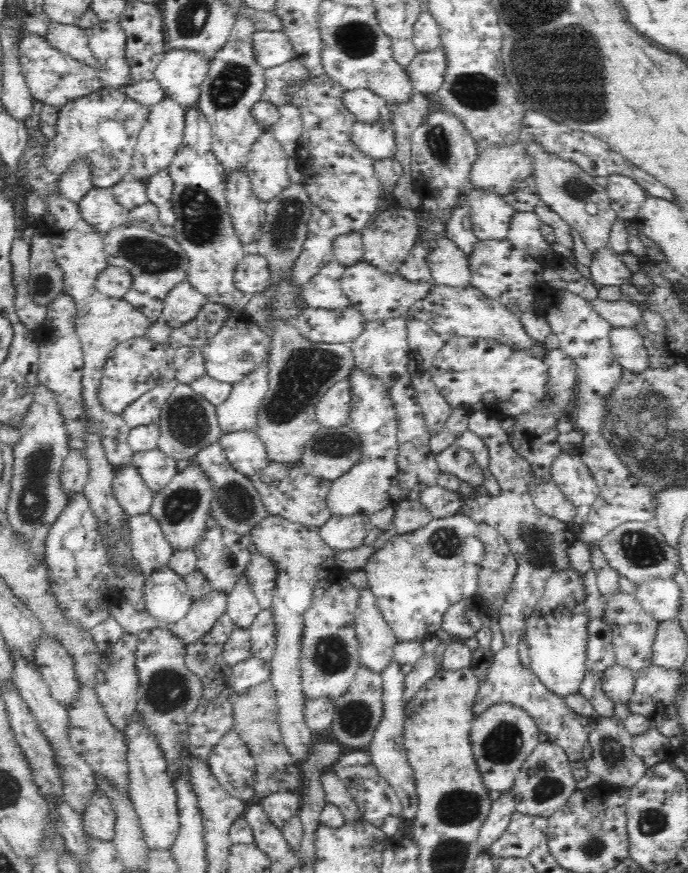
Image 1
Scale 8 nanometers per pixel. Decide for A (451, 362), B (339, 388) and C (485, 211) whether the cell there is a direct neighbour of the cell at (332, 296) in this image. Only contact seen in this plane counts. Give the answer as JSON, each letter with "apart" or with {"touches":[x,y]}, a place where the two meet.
{"A":"apart","B":"apart","C":"apart"}

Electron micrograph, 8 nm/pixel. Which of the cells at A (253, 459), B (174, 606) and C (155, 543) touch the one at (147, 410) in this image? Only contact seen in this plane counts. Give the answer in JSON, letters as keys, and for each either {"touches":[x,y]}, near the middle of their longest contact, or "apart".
{"A":"apart","B":"apart","C":"apart"}

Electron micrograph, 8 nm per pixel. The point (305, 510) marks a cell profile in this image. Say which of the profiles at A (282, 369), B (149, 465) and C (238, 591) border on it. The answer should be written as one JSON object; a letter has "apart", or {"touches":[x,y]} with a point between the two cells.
{"A":{"touches":[285,461]},"B":"apart","C":"apart"}

